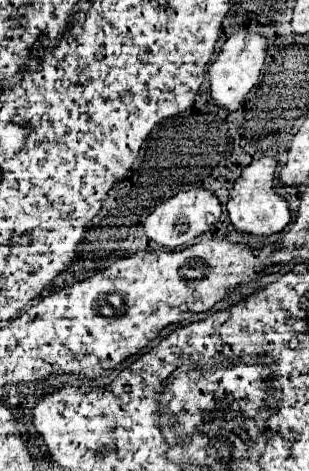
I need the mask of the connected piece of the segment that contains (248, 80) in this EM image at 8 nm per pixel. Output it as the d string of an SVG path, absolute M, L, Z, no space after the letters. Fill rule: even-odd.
M248 29L234 31L226 39L220 55L216 57L216 61L208 69L208 73L210 73L210 95L212 95L214 103L220 107L226 107L230 111L238 109L242 105L246 93L258 83L264 59L266 59L266 37L264 35L260 35L256 31L248 31Z

